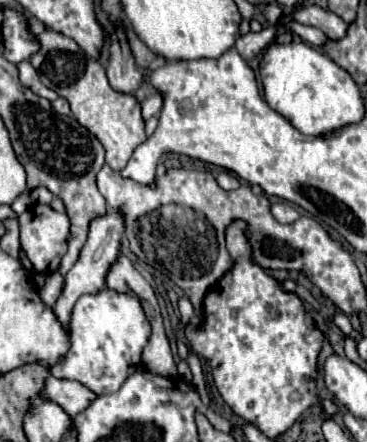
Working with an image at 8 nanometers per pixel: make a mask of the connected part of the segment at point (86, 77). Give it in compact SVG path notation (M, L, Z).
M47 29L37 37L37 41L41 43L41 49L29 61L41 75L41 81L71 103L73 117L105 147L107 165L115 171L121 171L131 159L133 151L147 139L139 101L135 99L135 95L115 91L109 85L101 63L81 51L81 47L73 39Z

